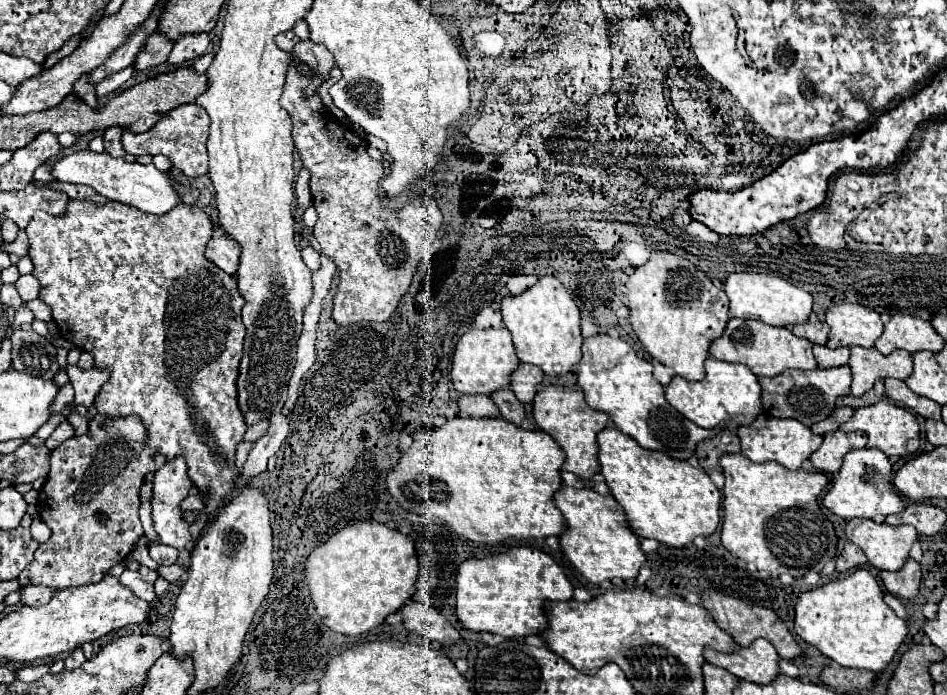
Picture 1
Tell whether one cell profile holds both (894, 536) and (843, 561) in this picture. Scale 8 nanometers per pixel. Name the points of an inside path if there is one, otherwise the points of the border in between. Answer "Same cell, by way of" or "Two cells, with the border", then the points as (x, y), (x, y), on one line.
Two cells, with the border (849, 540), (852, 543), (854, 543), (854, 545), (857, 545), (860, 549), (862, 549), (862, 551), (866, 554), (866, 557), (869, 561), (869, 567)

